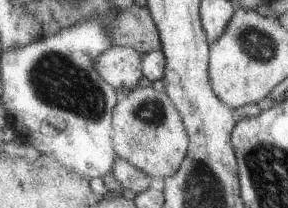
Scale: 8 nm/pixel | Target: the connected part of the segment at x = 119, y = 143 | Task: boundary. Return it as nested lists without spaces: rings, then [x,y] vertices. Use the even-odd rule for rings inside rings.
[[[151,87],[131,90],[116,106],[114,127],[113,143],[118,156],[126,158],[152,178],[169,179],[183,167],[190,139],[176,105],[166,92],[161,93]]]

